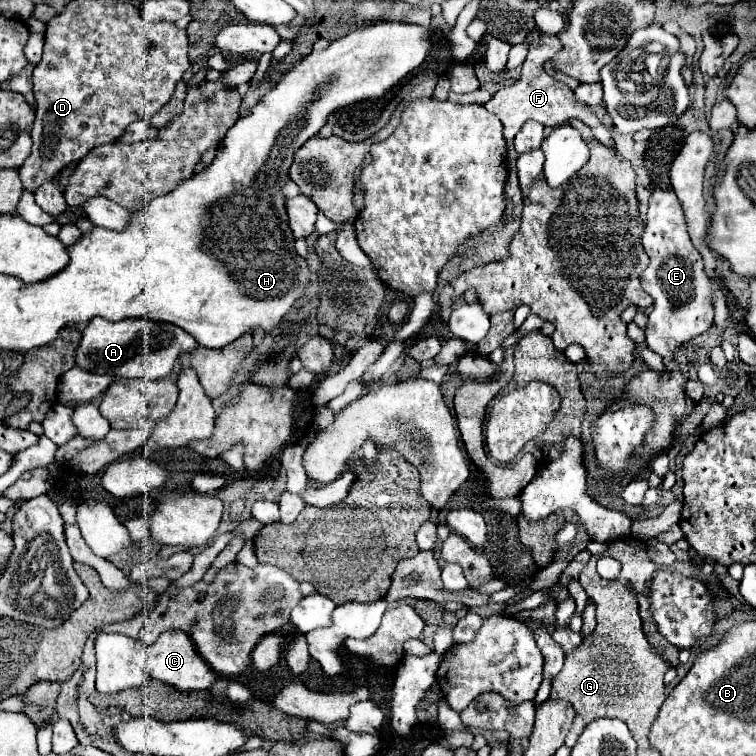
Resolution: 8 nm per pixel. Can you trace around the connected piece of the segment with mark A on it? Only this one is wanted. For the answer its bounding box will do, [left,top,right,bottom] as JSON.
[76,318,198,380]

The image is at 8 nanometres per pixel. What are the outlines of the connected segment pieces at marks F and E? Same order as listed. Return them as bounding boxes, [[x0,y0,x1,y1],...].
[[486,34,614,150],[642,188,714,358]]

